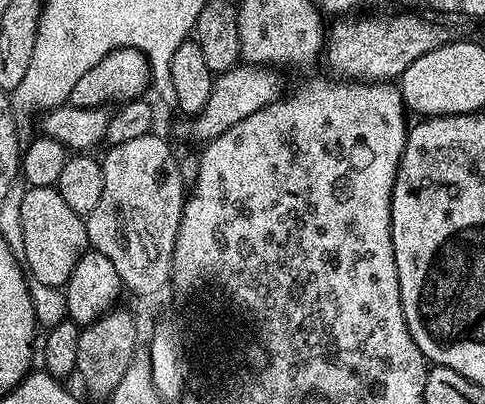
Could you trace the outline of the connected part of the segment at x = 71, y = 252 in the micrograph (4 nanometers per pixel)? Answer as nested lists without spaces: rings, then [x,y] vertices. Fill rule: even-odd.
[[[27,187],[21,201],[21,230],[25,236],[21,259],[30,278],[41,285],[66,288],[77,261],[89,250],[84,216],[69,209],[55,187]]]

